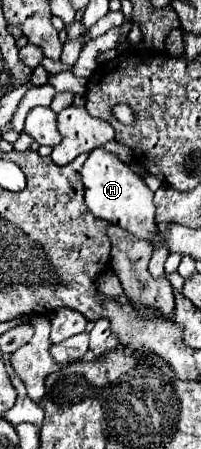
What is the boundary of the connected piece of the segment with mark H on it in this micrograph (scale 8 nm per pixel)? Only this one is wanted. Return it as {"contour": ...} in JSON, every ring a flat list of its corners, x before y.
{"contour":[[102,147,90,151,84,169,82,169,82,181,84,181,84,199,88,209,112,223,118,225,122,229,126,229,130,235,144,239,148,243,152,243,156,239,156,207,154,207,154,193,148,189,148,185,142,181,142,177,138,177,128,165,124,165,116,155,104,151]]}

